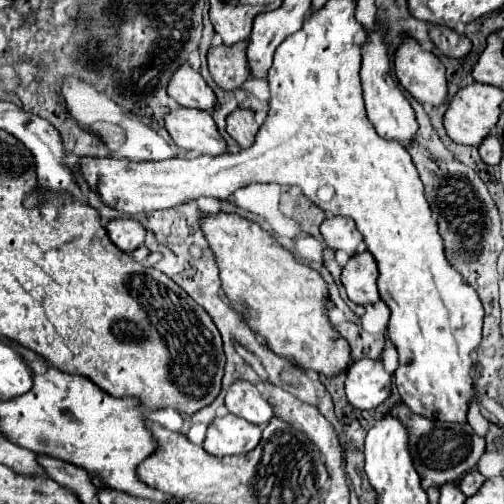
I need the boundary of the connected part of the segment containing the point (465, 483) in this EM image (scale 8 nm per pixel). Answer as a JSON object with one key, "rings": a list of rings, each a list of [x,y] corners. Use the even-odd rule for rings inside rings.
{"rings":[[[472,470],[472,472],[468,472],[464,478],[462,478],[462,482],[460,482],[460,490],[466,494],[466,496],[472,496],[474,492],[478,492],[478,488],[484,484],[484,476],[478,472],[478,470]]]}

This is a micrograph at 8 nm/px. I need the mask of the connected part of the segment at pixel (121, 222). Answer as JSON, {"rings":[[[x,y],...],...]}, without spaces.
{"rings":[[[116,218],[108,222],[106,232],[122,252],[134,252],[140,244],[144,244],[146,236],[144,226],[134,218]]]}

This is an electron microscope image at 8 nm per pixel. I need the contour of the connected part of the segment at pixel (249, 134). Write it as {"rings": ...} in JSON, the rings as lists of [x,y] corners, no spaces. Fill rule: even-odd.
{"rings":[[[236,108],[228,120],[226,120],[226,132],[242,146],[250,148],[256,134],[258,134],[258,124],[254,120],[254,112],[246,108]]]}

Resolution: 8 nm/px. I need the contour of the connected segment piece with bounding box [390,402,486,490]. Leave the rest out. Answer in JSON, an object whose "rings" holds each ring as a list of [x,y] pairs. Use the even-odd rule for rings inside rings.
{"rings":[[[402,402],[390,414],[398,416],[408,428],[410,452],[414,456],[414,466],[422,478],[424,490],[428,490],[430,486],[440,488],[446,482],[462,478],[468,470],[476,466],[476,462],[486,450],[486,440],[480,440],[480,436],[476,436],[468,424],[438,424],[438,420],[424,420],[424,416],[412,414],[410,408]]]}

